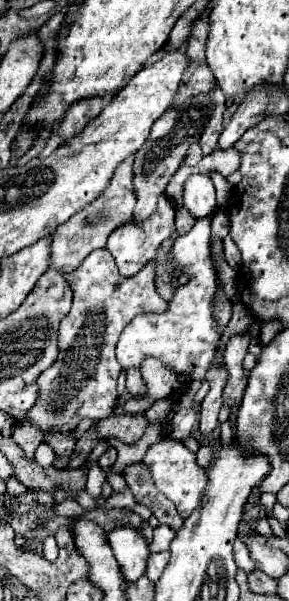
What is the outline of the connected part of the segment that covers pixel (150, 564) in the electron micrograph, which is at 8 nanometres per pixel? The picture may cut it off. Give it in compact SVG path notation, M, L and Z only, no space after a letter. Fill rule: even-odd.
M157 552L157 554L151 554L149 560L147 560L147 576L151 582L157 582L165 570L169 562L169 552Z

